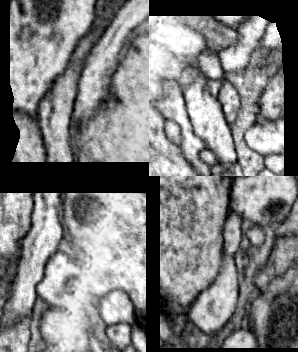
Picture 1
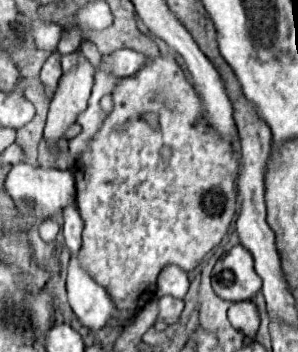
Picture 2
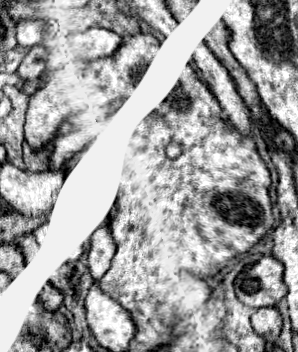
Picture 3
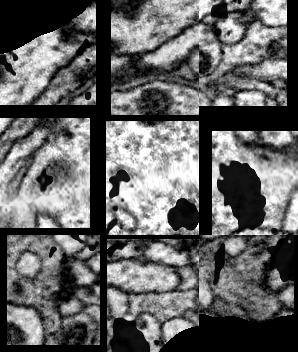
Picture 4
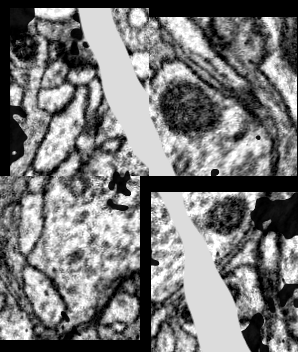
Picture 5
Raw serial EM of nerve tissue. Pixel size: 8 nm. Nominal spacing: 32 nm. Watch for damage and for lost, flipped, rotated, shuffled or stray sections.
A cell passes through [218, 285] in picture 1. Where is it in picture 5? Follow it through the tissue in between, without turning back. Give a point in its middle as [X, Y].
[41, 291]

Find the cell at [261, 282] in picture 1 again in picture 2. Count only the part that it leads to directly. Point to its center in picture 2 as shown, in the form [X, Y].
[10, 246]

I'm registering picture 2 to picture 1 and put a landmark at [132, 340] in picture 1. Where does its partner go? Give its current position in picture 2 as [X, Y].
[158, 313]

